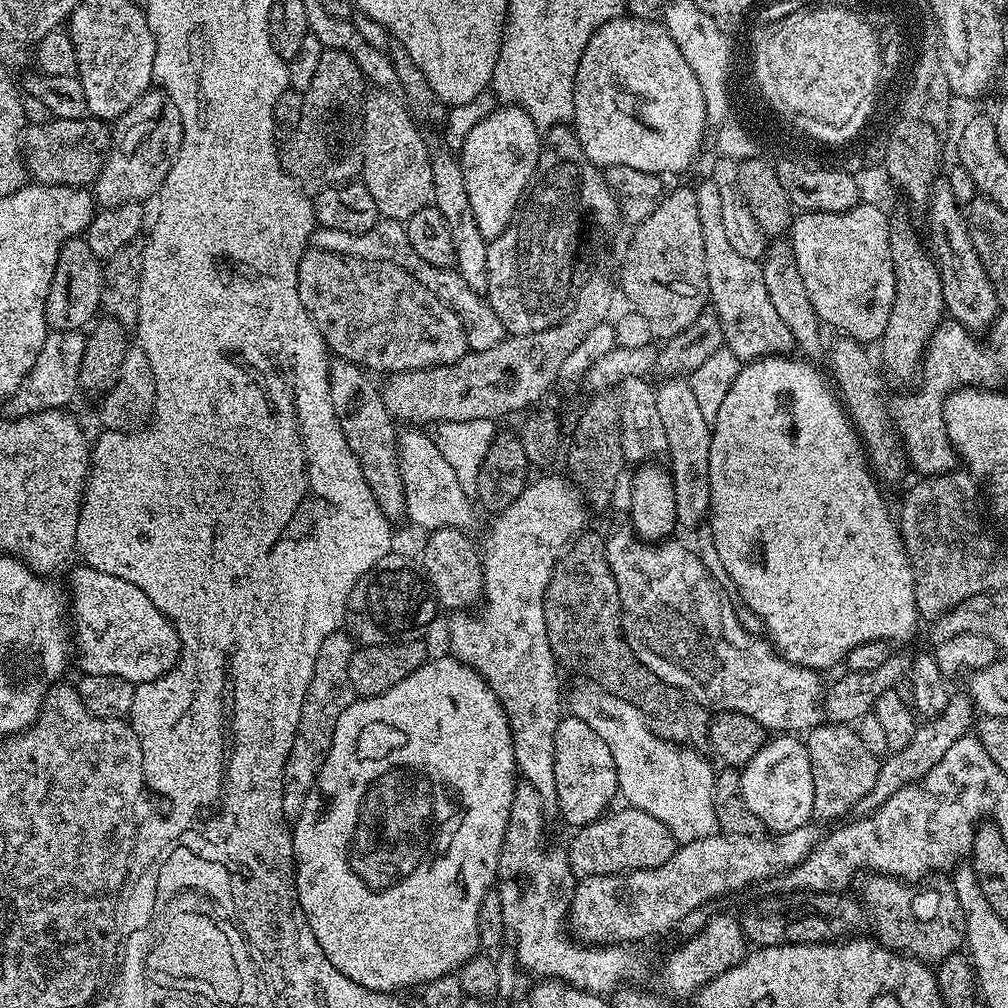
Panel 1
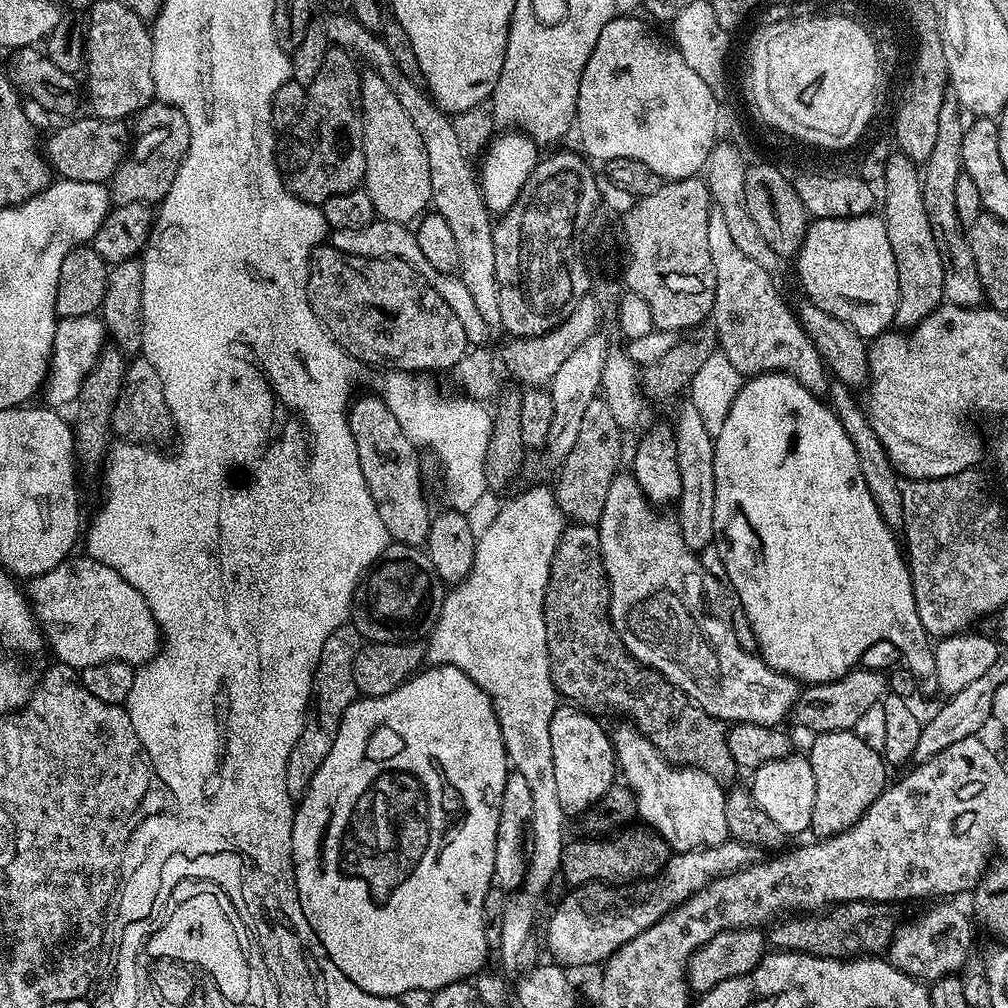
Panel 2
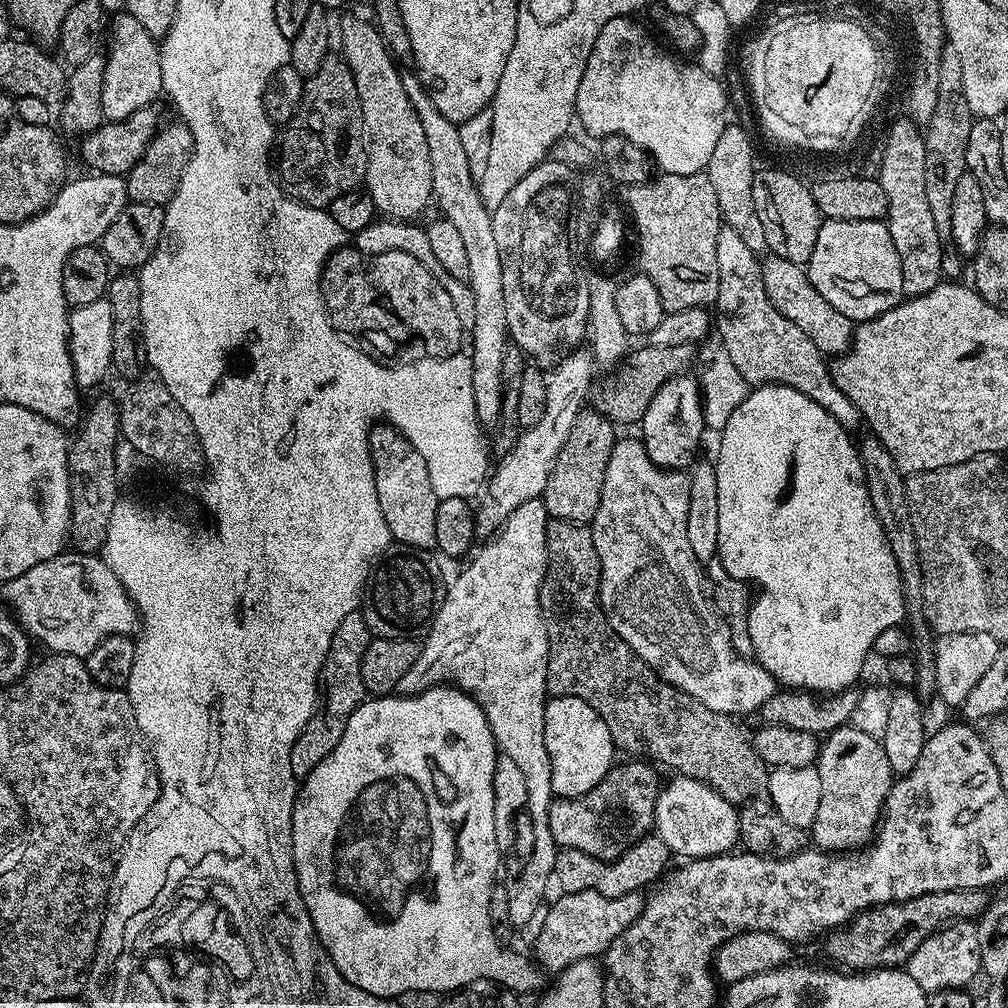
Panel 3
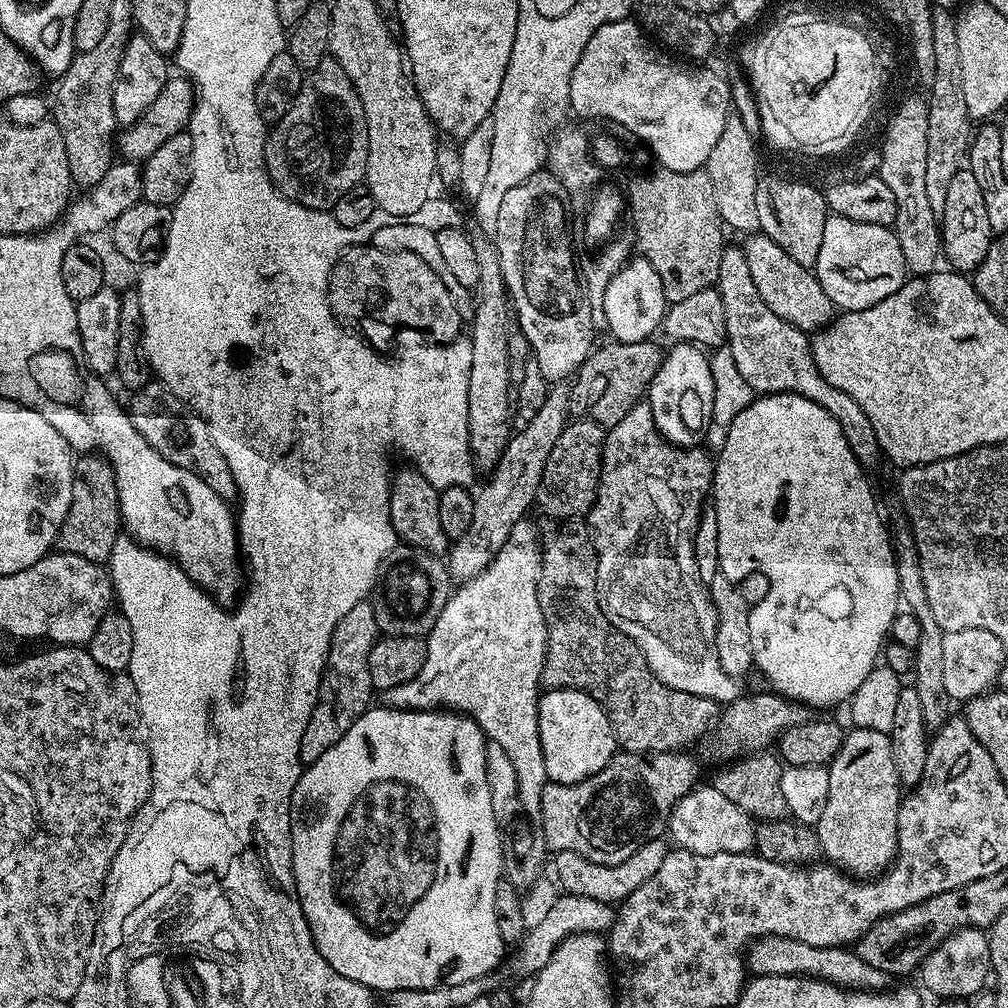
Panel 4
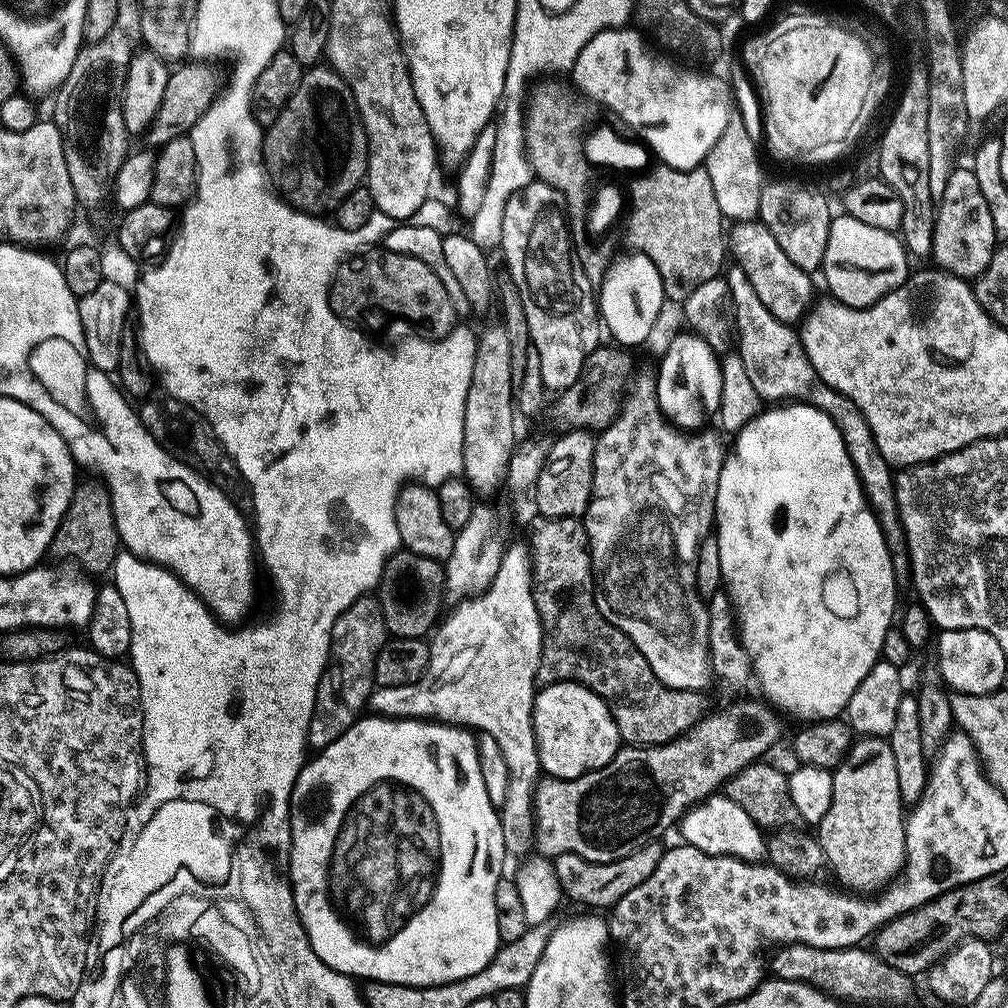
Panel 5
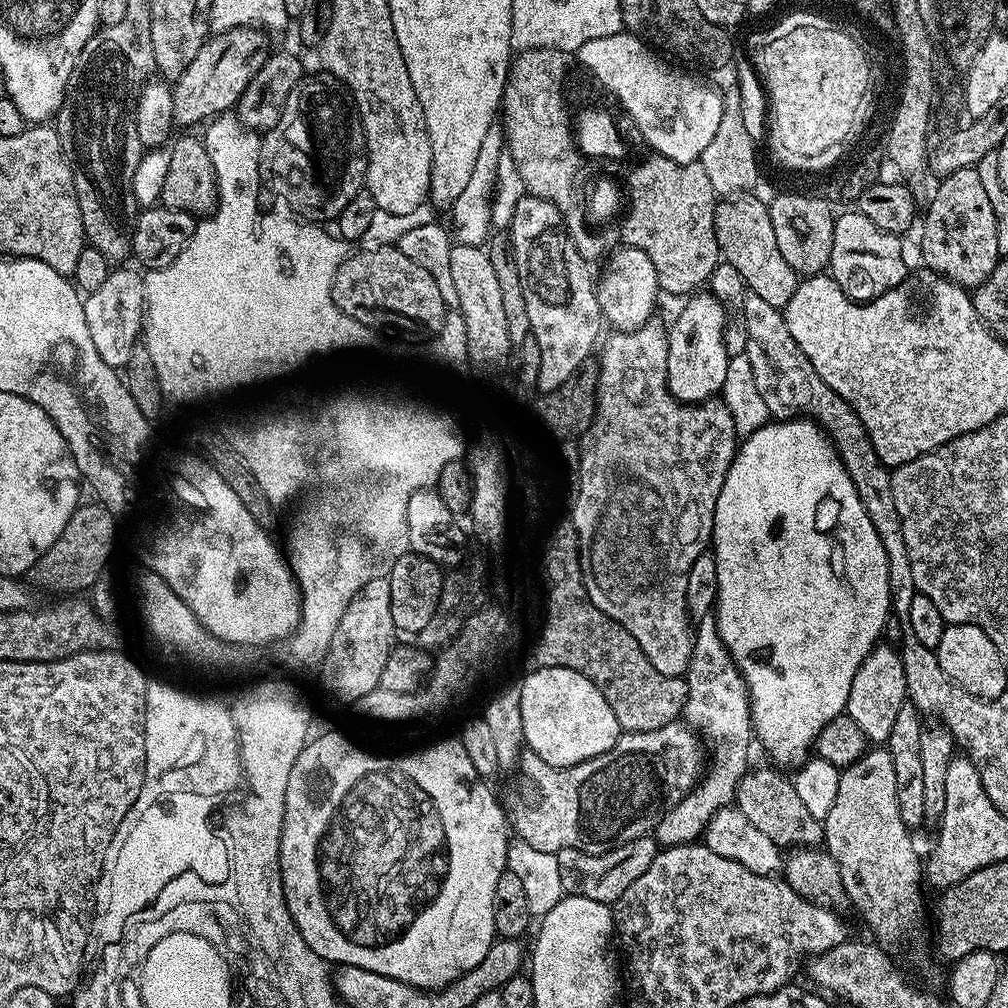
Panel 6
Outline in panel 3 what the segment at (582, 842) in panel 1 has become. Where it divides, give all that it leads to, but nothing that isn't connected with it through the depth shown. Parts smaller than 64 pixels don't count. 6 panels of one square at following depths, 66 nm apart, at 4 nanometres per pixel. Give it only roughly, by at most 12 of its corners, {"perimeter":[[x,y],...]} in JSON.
{"perimeter":[[643,836],[616,860],[560,848],[561,893],[610,898],[655,885],[669,867],[666,842]]}

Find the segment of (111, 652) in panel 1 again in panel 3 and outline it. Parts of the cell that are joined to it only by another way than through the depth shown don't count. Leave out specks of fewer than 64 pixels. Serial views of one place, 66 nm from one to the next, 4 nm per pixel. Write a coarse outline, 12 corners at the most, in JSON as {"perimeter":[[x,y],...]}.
{"perimeter":[[65,550],[3,581],[16,623],[87,658],[138,628],[96,554]]}

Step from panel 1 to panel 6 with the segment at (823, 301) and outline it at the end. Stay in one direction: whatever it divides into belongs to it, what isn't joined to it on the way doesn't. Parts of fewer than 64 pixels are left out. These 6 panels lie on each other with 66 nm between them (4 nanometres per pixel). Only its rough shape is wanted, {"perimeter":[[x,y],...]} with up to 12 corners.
{"perimeter":[[861,212],[834,226],[832,279],[857,302],[904,281],[900,236]]}

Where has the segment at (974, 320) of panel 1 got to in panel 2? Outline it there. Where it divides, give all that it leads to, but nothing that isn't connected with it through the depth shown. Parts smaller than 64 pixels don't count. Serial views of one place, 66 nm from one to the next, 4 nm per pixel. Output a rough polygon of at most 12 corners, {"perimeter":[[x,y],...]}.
{"perimeter":[[949,99],[922,166],[926,218],[944,263],[944,296],[984,300],[954,190],[963,137]]}

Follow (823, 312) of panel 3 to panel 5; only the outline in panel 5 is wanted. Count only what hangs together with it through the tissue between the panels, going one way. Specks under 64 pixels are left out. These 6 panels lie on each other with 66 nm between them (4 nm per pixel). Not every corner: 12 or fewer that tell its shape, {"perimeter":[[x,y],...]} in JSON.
{"perimeter":[[756,220],[726,236],[735,267],[762,306],[795,325],[813,303],[813,277]]}

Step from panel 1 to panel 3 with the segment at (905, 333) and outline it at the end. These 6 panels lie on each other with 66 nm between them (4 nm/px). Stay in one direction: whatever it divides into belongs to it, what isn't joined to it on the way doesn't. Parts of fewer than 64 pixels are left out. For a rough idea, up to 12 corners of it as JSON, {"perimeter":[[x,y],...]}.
{"perimeter":[[896,124],[878,156],[909,297],[941,283],[946,244],[926,203],[926,150]]}

